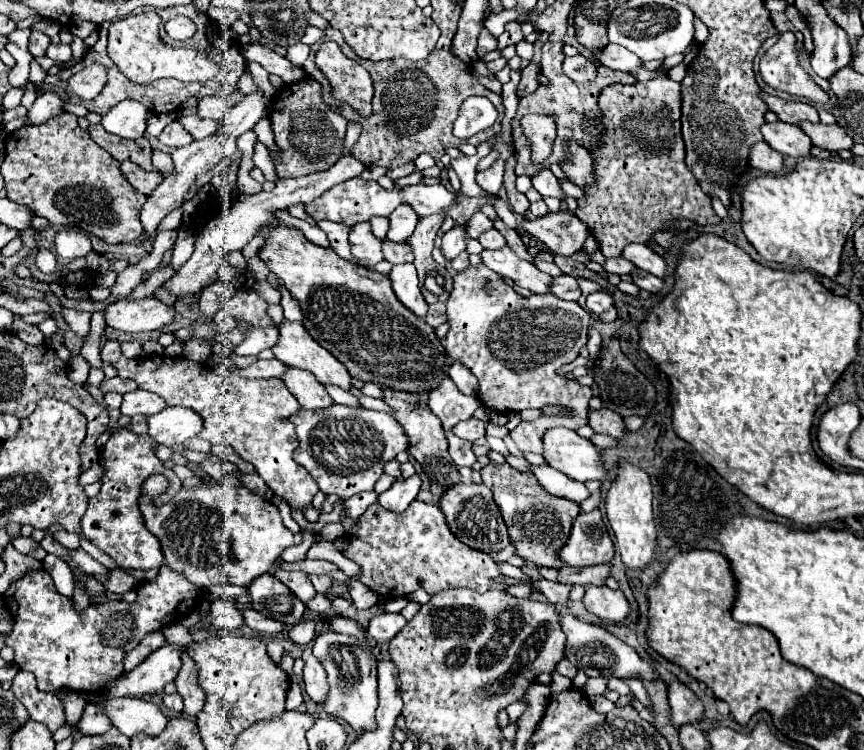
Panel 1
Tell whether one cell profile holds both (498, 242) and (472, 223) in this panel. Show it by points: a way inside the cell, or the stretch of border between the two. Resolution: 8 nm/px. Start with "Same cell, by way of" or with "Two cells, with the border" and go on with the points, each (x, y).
Two cells, with the border (479, 240), (479, 235), (481, 235), (481, 233), (484, 233), (485, 231), (494, 228)

